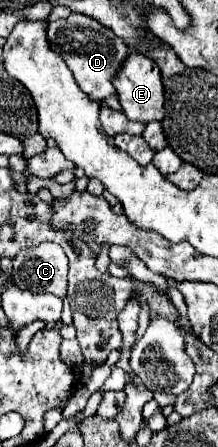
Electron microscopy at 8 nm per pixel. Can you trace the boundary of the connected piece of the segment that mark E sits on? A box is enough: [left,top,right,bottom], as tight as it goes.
[113,53,165,125]

